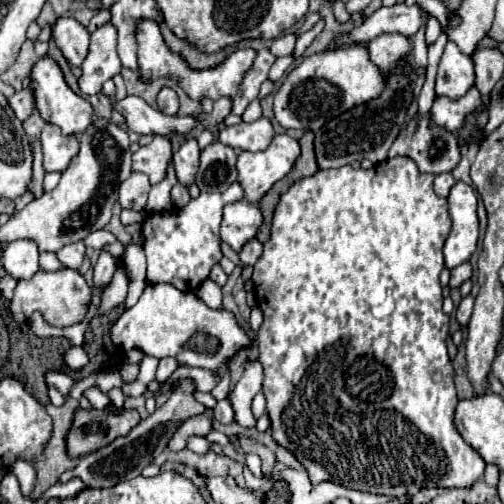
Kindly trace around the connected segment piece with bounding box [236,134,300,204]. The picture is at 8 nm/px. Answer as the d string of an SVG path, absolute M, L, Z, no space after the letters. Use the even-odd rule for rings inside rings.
M276 134L270 146L262 152L240 152L236 168L238 182L244 188L244 198L252 204L258 204L272 184L292 170L296 156L300 156L298 140L290 138L288 134Z

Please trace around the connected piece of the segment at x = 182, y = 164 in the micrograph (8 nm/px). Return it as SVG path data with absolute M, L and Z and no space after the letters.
M188 136L184 140L184 144L180 146L180 150L174 154L174 164L176 164L176 176L180 184L190 184L194 182L194 174L198 168L198 160L200 158L200 148L196 138Z

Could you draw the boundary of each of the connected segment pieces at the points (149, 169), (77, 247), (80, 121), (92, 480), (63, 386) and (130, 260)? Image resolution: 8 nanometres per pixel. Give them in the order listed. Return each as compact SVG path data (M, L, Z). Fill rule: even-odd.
M154 136L154 140L148 146L142 146L138 152L132 154L132 170L146 174L150 182L156 184L166 176L166 166L170 158L170 142L164 136Z
M74 242L74 244L66 244L64 248L60 248L56 252L56 256L64 266L68 266L72 270L78 270L82 260L84 260L84 252L86 252L86 246L82 242Z
M44 56L44 58L40 58L40 60L34 64L30 88L34 90L36 110L40 112L42 120L46 120L46 122L58 126L64 136L82 134L82 132L90 126L90 114L92 114L90 102L86 102L82 96L74 94L74 92L68 88L68 84L64 82L62 70L58 68L58 64L56 64L50 56Z
M182 378L182 380L172 382L168 400L160 408L156 408L155 412L150 414L146 420L142 420L126 436L116 438L110 446L84 456L72 470L66 470L62 476L70 476L70 480L82 478L82 482L90 488L106 488L106 486L118 484L120 480L136 478L142 472L142 468L148 466L168 446L170 438L174 436L174 432L180 428L180 424L184 420L200 416L206 410L206 406L194 398L194 392L196 392L196 384L192 378Z
M48 370L46 372L46 382L56 386L64 396L68 396L68 390L72 388L72 378L68 378L64 372L54 372L54 370Z
M130 242L124 246L124 258L122 258L130 270L132 276L132 284L128 288L128 298L124 302L126 308L130 308L132 304L136 304L136 300L140 298L140 292L146 286L144 280L144 272L146 272L146 258L144 258L144 250L142 246L138 246L136 242Z

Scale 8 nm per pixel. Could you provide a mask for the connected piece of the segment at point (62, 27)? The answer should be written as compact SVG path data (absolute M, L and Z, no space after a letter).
M58 18L52 24L52 38L68 62L72 62L74 66L82 64L84 56L88 54L90 34L78 20Z

